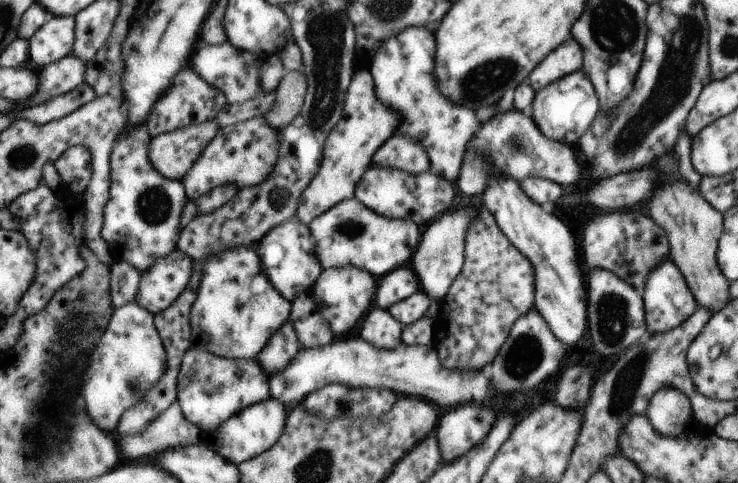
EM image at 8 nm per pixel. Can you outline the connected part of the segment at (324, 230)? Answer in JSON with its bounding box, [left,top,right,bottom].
[308,198,423,278]

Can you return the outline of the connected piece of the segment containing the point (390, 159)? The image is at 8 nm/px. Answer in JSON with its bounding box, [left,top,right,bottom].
[374,136,430,172]

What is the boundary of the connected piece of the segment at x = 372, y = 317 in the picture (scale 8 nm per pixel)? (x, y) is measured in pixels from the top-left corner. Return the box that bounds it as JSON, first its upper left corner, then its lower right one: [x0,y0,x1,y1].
[360,305,404,348]

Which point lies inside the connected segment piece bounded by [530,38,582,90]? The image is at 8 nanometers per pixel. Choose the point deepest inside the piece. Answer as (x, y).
(567, 58)

